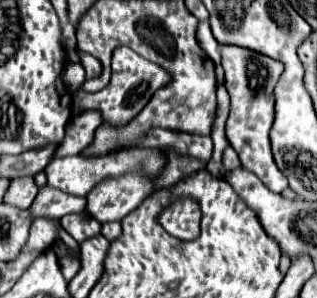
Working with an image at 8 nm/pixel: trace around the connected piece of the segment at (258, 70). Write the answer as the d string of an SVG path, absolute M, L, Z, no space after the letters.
M220 45L220 55L222 55L224 75L226 75L224 77L226 89L232 99L230 115L226 121L226 139L238 153L242 167L258 175L270 191L280 193L282 189L288 187L288 181L274 163L272 149L270 149L270 129L272 129L274 113L276 113L274 87L284 71L284 65L278 59L266 57L262 53L256 53L240 45Z

